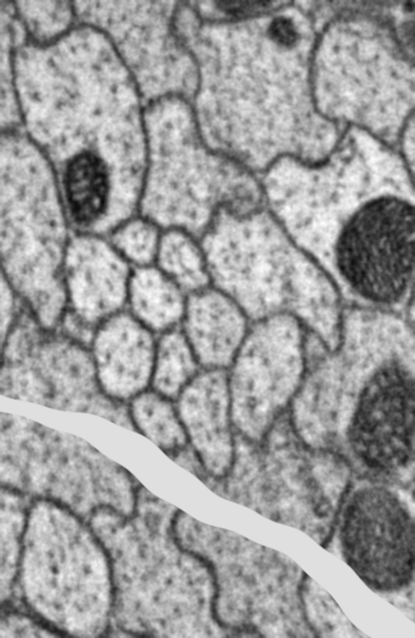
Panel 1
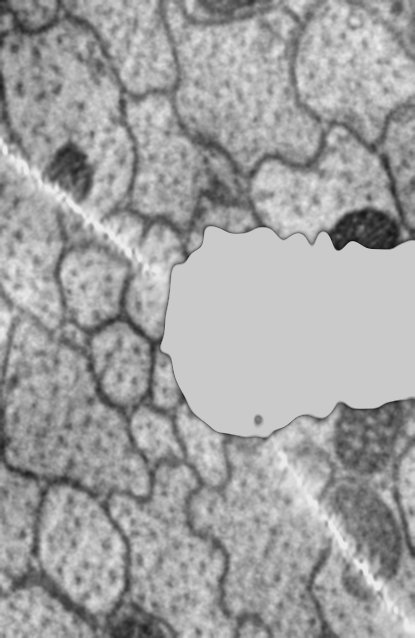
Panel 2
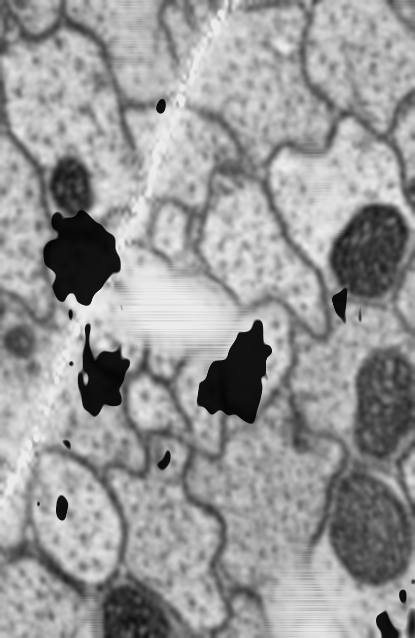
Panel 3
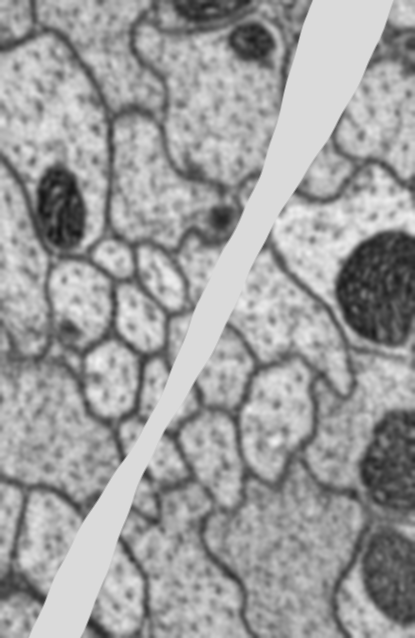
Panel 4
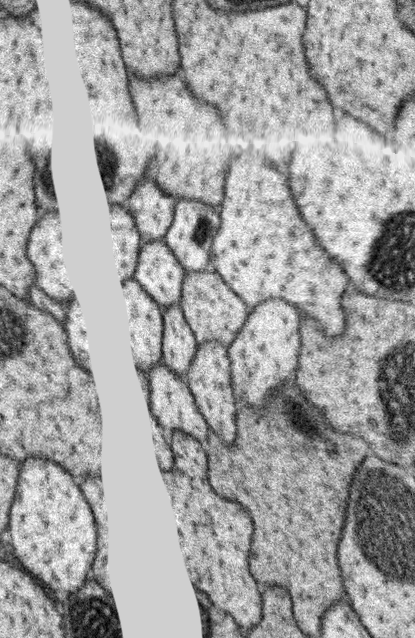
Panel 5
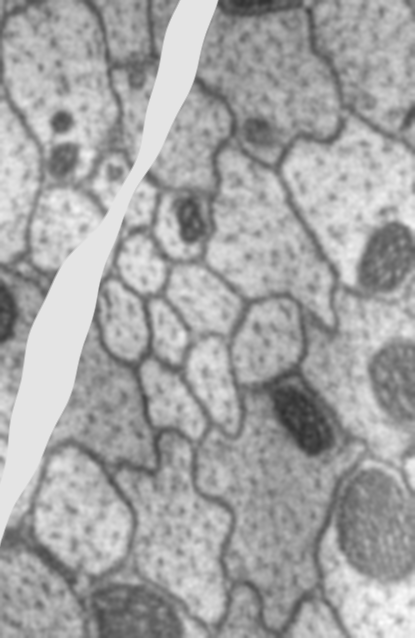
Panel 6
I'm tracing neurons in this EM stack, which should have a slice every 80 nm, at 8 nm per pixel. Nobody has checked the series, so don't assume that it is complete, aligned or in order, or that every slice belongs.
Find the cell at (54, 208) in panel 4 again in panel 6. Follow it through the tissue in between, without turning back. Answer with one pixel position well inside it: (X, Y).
(55, 60)

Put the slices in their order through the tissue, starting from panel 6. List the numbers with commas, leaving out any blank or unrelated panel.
6, 5, 3, 2, 1, 4

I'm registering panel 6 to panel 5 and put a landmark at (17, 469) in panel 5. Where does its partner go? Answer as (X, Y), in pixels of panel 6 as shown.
(45, 467)

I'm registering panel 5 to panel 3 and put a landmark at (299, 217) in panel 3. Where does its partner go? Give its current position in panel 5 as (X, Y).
(323, 224)

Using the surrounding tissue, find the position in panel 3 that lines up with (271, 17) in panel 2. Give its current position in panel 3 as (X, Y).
(282, 15)

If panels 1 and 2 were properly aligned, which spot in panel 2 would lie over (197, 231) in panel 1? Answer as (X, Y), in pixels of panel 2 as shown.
(183, 235)

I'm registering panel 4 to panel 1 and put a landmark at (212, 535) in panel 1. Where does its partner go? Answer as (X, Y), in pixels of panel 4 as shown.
(238, 533)

